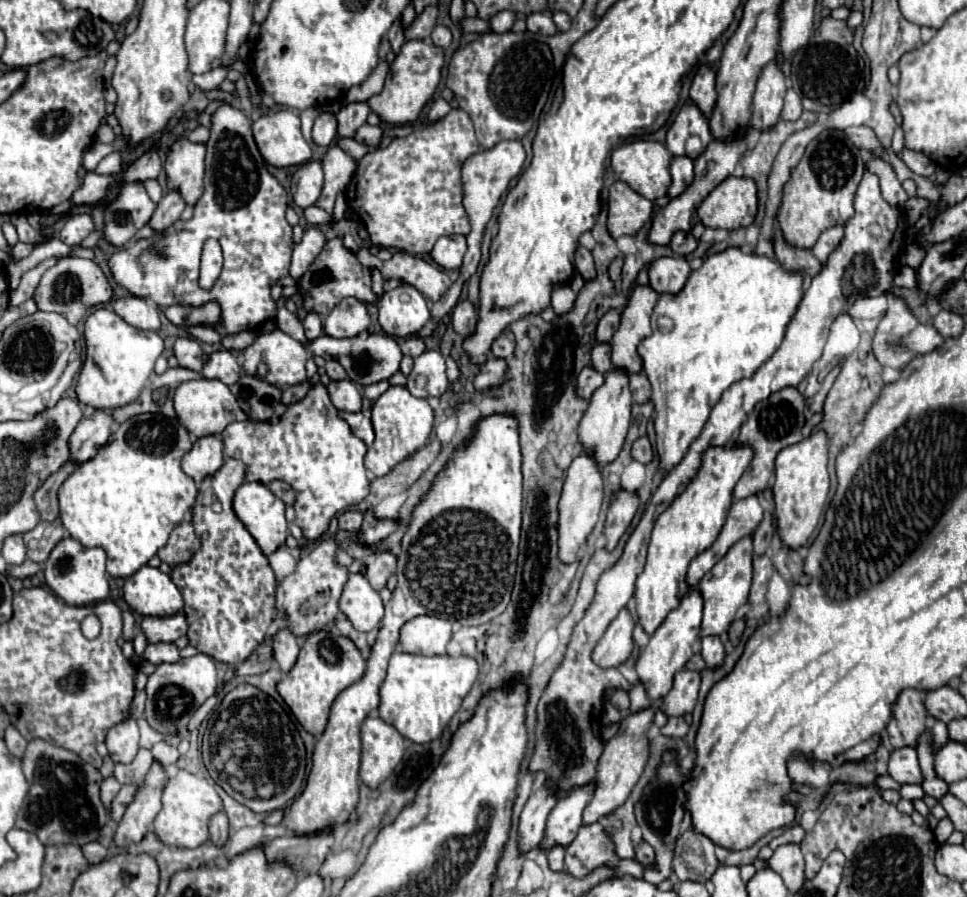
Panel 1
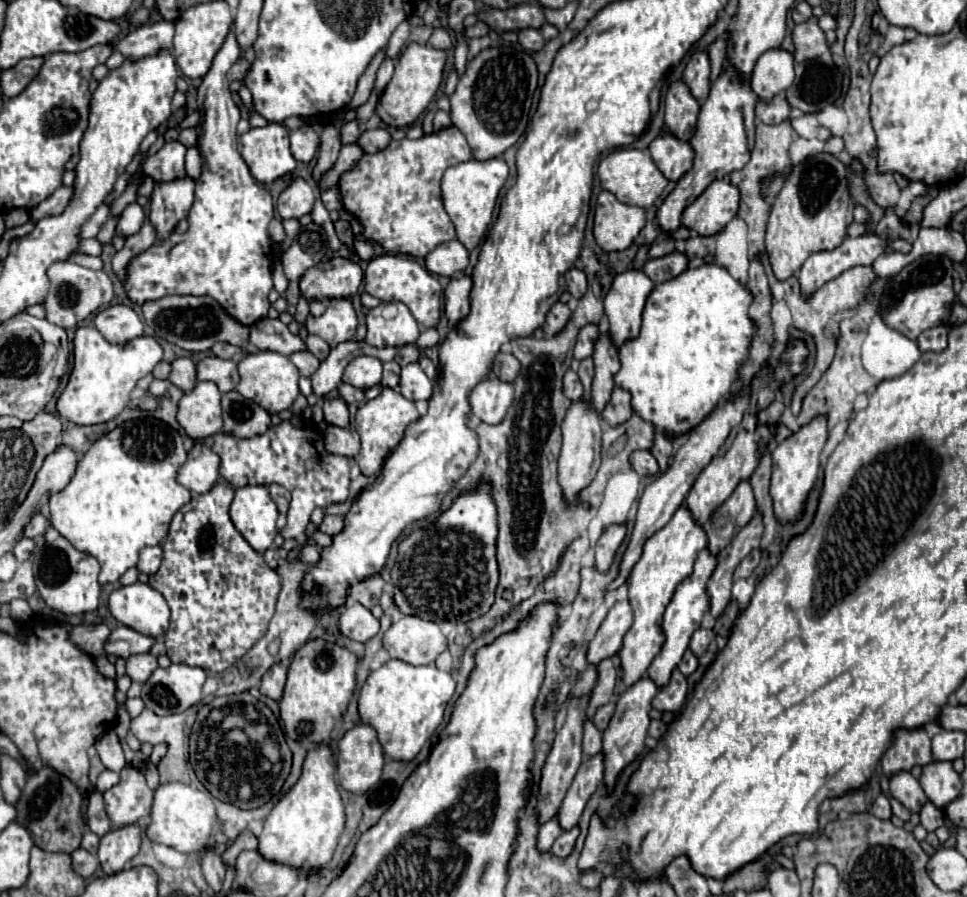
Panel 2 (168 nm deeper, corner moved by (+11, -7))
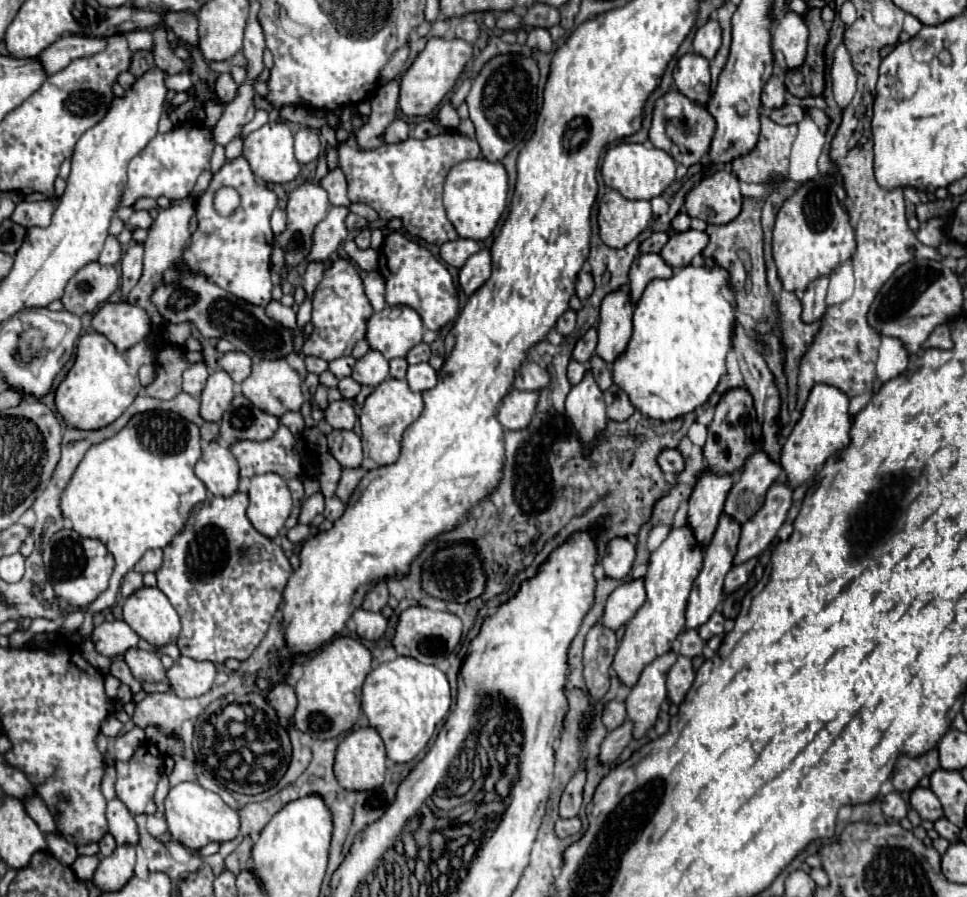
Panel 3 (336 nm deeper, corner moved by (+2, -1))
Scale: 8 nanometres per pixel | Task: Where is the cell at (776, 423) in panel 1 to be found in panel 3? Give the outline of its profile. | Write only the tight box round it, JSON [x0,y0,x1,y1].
[687,469,733,545]

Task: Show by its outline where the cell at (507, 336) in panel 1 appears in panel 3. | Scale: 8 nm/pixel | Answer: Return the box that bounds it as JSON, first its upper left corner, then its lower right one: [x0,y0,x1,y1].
[513,361,549,391]

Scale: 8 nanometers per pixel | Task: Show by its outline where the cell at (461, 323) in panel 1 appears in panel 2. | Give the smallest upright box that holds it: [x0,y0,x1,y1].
[444,275,472,329]

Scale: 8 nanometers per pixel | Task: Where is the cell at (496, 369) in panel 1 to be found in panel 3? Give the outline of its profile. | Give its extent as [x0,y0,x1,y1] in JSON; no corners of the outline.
[495,387,537,429]

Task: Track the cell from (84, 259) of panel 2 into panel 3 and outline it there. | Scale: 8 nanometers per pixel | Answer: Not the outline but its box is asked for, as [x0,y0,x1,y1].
[99,237,121,265]

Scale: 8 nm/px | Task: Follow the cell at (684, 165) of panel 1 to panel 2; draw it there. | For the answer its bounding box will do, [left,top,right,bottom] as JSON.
[648,131,694,181]

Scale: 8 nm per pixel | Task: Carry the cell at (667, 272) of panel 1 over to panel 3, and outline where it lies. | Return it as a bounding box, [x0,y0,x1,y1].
[661,231,709,269]

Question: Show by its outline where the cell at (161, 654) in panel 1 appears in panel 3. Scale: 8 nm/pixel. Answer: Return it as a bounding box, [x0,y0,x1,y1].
[125,649,165,681]

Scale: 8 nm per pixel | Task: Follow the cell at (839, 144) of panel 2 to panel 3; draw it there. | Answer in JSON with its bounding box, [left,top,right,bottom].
[807,109,831,133]

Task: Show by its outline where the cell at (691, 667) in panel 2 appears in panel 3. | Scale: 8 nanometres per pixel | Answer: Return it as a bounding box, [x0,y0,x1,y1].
[679,629,705,659]

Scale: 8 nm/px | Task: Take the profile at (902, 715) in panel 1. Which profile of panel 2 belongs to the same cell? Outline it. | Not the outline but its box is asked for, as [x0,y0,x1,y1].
[882,729,932,777]

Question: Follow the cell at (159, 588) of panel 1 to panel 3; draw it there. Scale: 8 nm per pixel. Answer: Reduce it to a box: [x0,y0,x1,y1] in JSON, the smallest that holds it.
[125,587,181,647]

